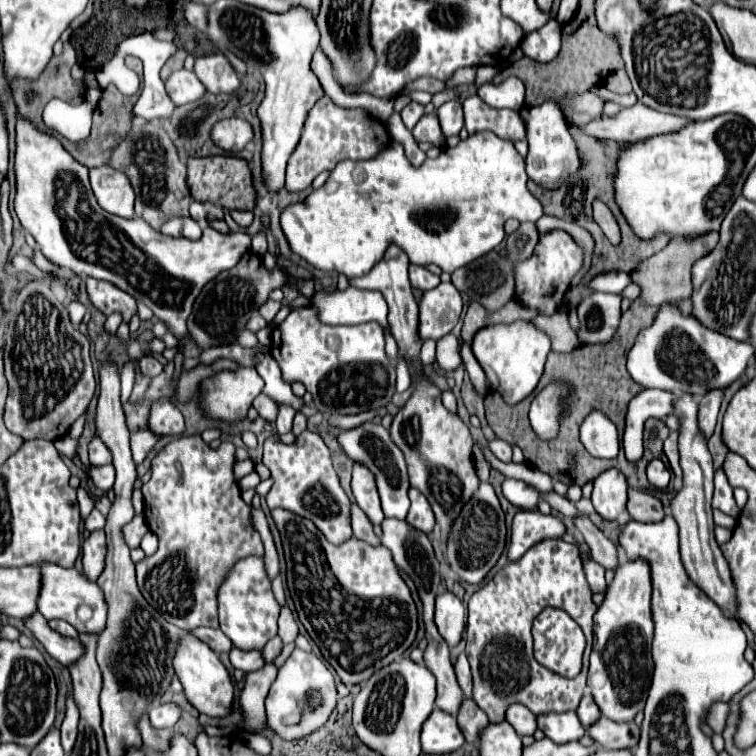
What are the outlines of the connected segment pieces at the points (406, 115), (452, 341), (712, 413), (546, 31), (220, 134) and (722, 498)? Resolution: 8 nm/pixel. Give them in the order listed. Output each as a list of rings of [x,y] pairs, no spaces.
[[[413,101],[401,111],[401,119],[403,119],[403,123],[405,123],[407,129],[413,129],[415,123],[421,119],[421,115],[423,115],[423,105],[413,103]]]
[[[449,333],[437,341],[437,369],[451,373],[461,365],[459,345],[461,345],[461,341],[453,333]]]
[[[713,391],[713,393],[705,395],[699,403],[699,427],[701,427],[701,433],[707,441],[713,435],[719,407],[721,407],[721,391]]]
[[[551,19],[541,29],[529,33],[521,43],[523,55],[535,61],[551,61],[561,49],[561,23]]]
[[[239,117],[223,119],[213,127],[211,139],[215,141],[217,147],[225,149],[227,153],[237,153],[249,141],[253,141],[253,127],[249,121],[239,119]]]
[[[723,469],[715,471],[715,495],[713,495],[713,507],[717,507],[723,513],[739,513],[739,507],[733,499],[733,487],[727,481],[727,475]]]

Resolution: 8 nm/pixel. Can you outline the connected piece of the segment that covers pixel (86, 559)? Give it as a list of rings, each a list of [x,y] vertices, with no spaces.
[[[93,531],[89,539],[83,543],[83,573],[89,577],[89,581],[97,581],[99,575],[105,569],[105,557],[107,557],[107,537],[105,531]]]

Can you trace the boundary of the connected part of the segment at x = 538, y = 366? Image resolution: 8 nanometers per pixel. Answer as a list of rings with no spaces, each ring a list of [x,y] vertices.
[[[515,321],[511,325],[487,325],[473,337],[471,349],[483,367],[491,389],[499,391],[507,405],[519,405],[537,387],[547,353],[551,349],[549,337],[535,329],[529,321]]]

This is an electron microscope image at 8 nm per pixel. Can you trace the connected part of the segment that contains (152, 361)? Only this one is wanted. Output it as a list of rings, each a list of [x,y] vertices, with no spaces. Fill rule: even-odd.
[[[144,355],[141,358],[137,359],[137,367],[143,375],[147,377],[157,377],[161,371],[163,371],[163,365],[161,361],[155,359],[154,356]]]

